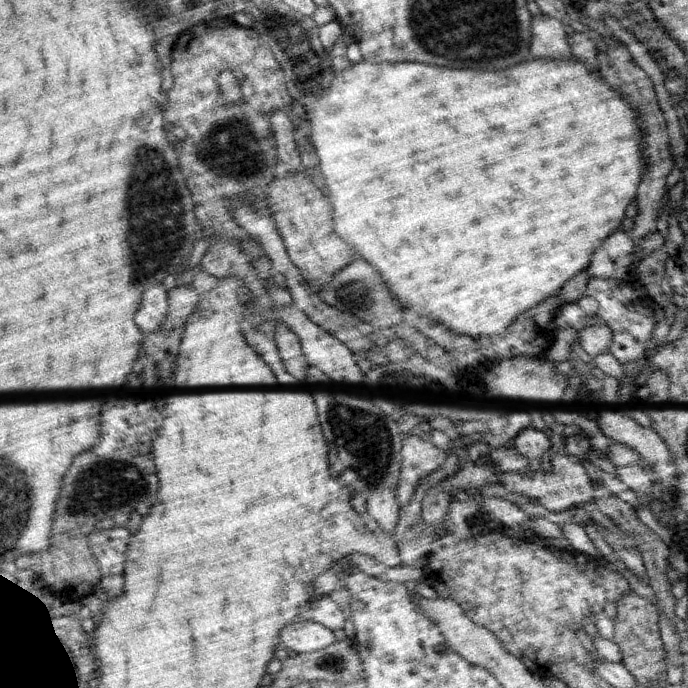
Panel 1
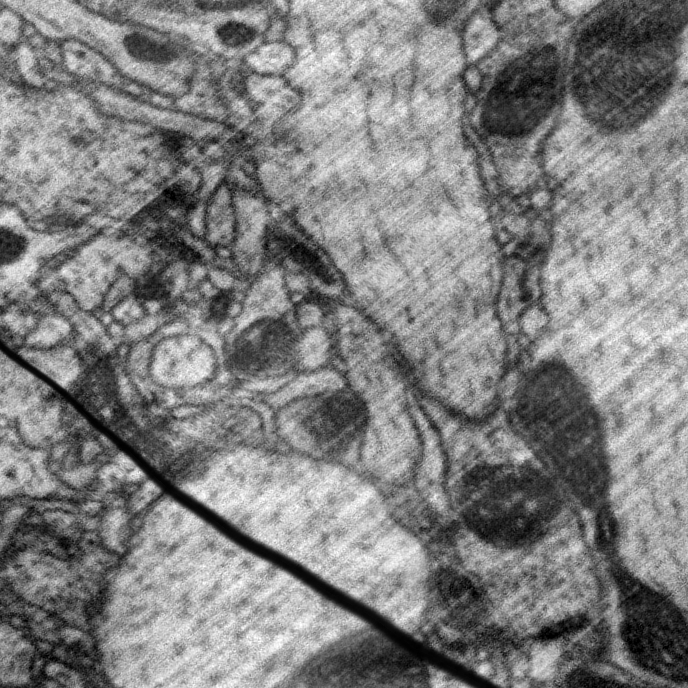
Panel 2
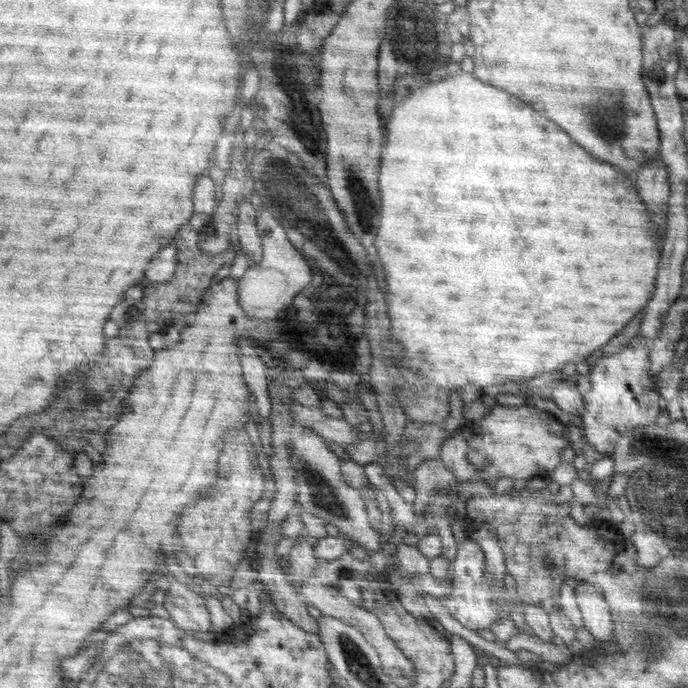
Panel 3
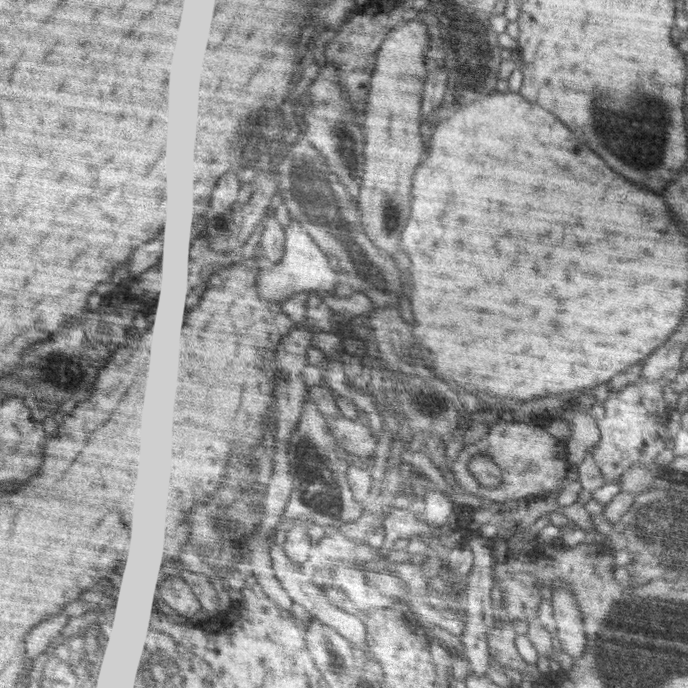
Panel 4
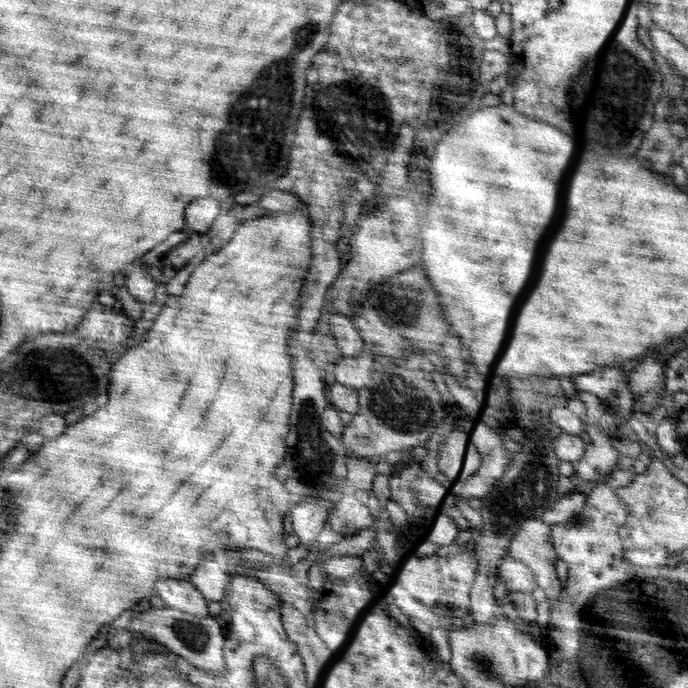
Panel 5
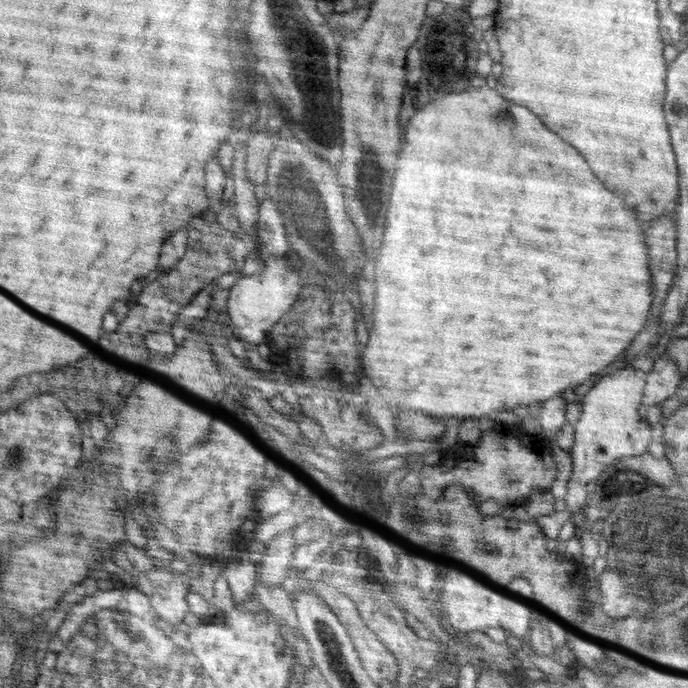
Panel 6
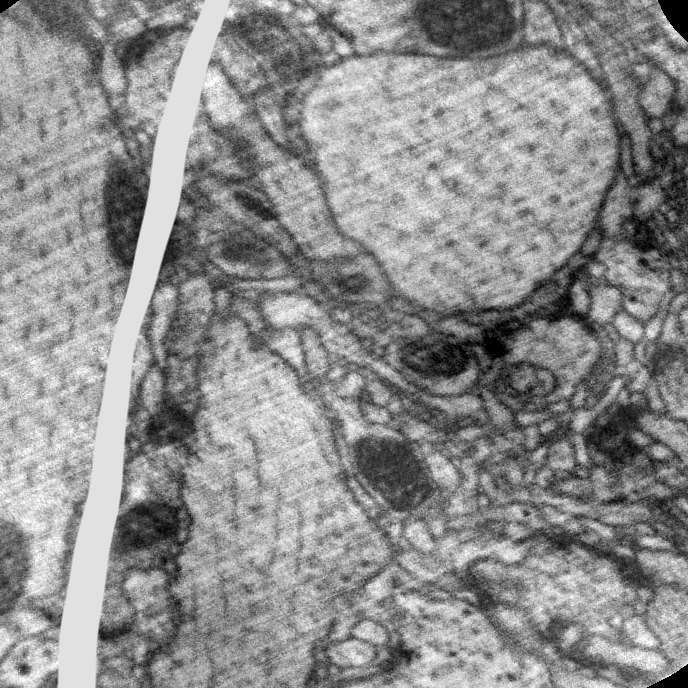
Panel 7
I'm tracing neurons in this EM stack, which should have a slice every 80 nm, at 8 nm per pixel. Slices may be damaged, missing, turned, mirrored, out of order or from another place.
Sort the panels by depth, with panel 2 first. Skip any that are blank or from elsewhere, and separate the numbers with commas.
2, 5, 1, 7, 4, 3, 6

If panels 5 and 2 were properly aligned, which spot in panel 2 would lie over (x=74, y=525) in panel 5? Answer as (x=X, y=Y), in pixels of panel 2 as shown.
(x=390, y=22)

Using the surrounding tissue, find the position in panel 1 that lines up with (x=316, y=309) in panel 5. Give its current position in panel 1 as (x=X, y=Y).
(x=294, y=343)

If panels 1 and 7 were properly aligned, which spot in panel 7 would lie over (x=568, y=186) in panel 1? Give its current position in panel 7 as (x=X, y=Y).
(x=564, y=157)

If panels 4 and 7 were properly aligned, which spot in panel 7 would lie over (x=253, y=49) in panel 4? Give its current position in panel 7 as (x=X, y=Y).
(x=76, y=153)

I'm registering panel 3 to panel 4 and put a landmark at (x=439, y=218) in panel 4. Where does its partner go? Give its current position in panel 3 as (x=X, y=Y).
(x=411, y=209)

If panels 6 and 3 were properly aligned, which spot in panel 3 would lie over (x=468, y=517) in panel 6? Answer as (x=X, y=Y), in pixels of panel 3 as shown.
(x=491, y=488)

